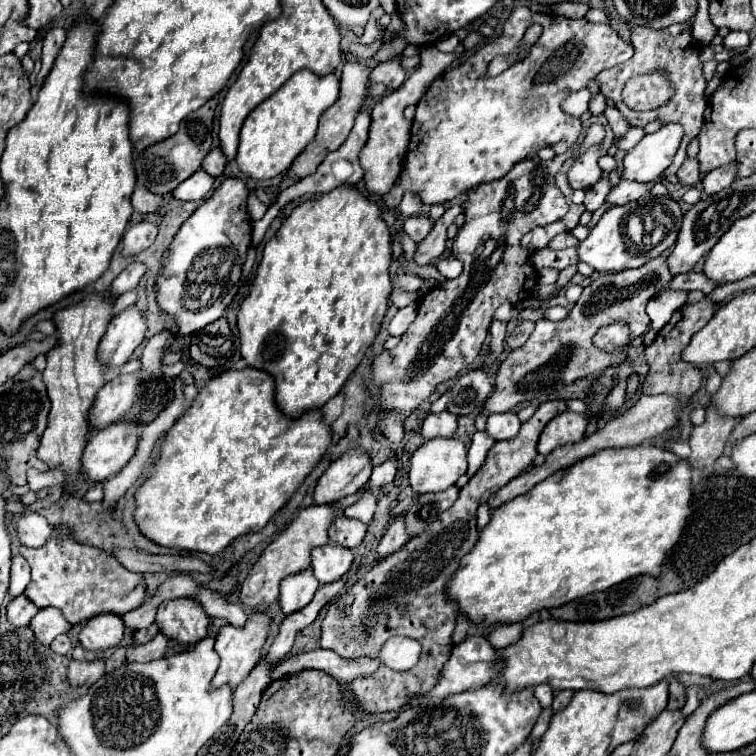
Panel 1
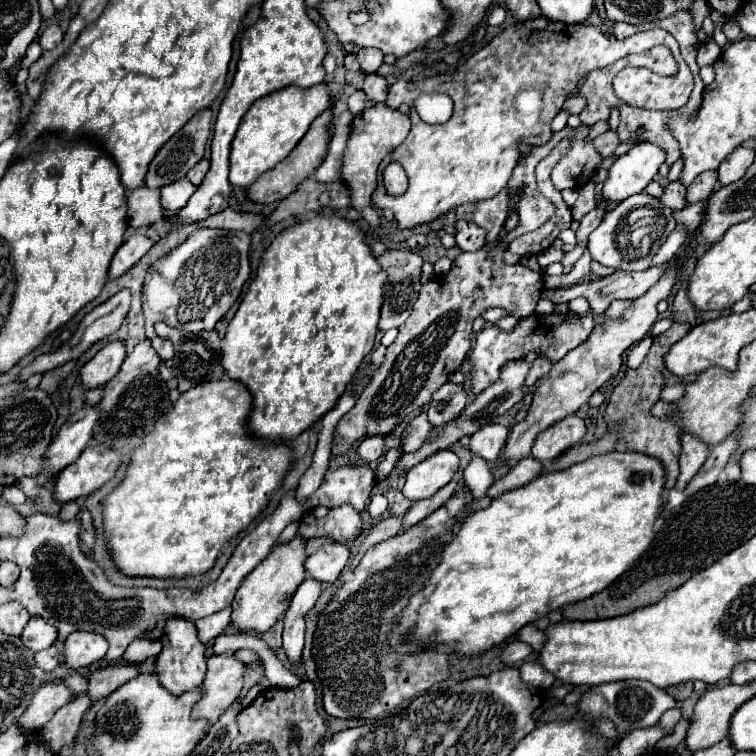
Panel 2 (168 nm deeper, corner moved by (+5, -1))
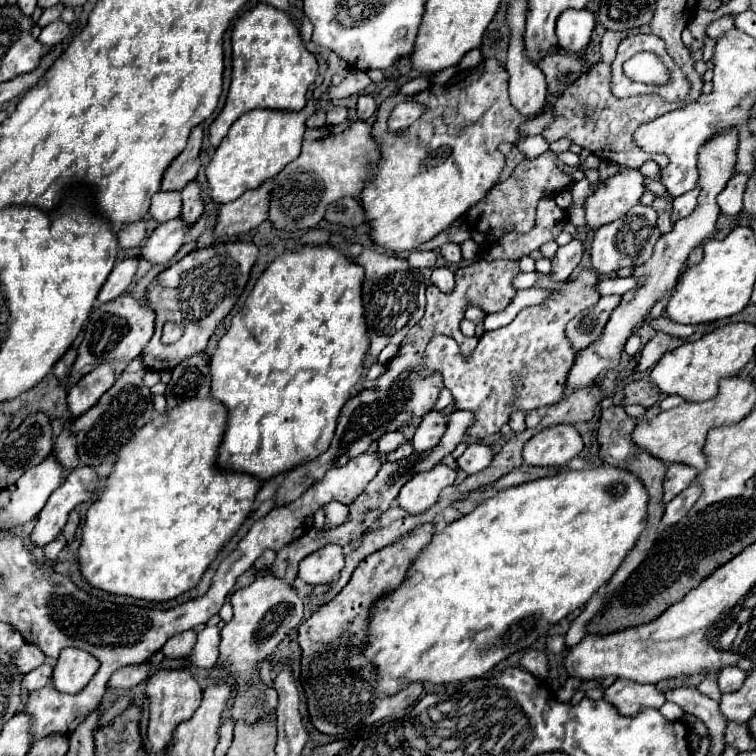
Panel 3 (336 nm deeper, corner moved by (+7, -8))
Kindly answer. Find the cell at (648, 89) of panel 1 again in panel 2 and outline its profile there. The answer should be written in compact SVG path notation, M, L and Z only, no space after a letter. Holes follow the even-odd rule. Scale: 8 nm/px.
M537 17L537 19L523 23L523 27L519 27L519 23L517 23L509 29L505 29L503 33L499 33L489 45L485 45L481 51L471 55L463 65L459 65L451 77L449 77L449 73L445 73L445 75L421 79L419 83L395 81L389 89L387 101L409 103L409 99L411 99L411 103L413 103L413 99L419 97L421 93L433 93L433 91L447 93L453 99L453 115L443 125L427 125L419 119L419 115L413 109L411 131L409 131L407 139L391 155L387 155L387 159L379 167L379 183L377 183L377 189L373 193L373 205L389 207L401 229L413 229L417 225L435 221L437 217L445 215L447 211L451 211L463 203L475 203L475 201L491 199L509 181L511 171L513 171L515 163L519 161L519 149L517 149L519 143L541 145L541 143L547 143L551 139L553 133L551 133L549 125L551 125L553 117L559 113L563 99L567 99L577 89L577 83L581 77L585 77L593 69L603 69L609 63L615 63L617 59L621 59L625 55L641 53L641 51L647 51L649 47L661 45L661 43L671 49L673 57L679 63L679 73L673 77L659 77L659 75L651 73L649 69L623 69L613 79L613 91L619 99L623 99L625 103L631 103L633 107L651 107L651 109L673 111L673 109L679 109L687 103L687 99L693 91L693 75L691 75L687 63L683 61L683 57L679 53L679 45L673 39L673 35L659 29L659 27L635 33L629 39L619 41L615 37L607 37L605 33L599 31L599 27L593 27L593 25L585 25L585 23L583 25L563 25L559 21ZM535 39L541 39L541 41L549 39L547 41L547 55L525 55L525 53L543 51L541 49L543 45L535 45L535 43L539 43ZM389 161L399 161L401 167L405 169L407 179L409 179L407 191L399 197L389 195L385 191L385 187L381 187L381 171Z

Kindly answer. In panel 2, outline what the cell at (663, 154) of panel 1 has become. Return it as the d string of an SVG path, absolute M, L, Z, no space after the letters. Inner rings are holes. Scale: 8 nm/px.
M653 143L631 147L611 165L601 197L609 203L621 203L631 195L641 193L653 181L661 163L665 163L665 153Z

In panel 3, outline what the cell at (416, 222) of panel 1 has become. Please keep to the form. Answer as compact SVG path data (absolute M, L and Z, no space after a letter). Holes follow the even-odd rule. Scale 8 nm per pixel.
M411 252L407 260L413 268L425 268L425 266L433 268L435 260L437 260L437 254L435 252Z

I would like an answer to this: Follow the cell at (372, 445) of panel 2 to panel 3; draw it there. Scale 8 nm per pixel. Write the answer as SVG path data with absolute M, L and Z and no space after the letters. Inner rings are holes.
M397 430L397 432L389 432L389 434L383 434L379 440L377 440L377 452L383 452L383 454L389 454L391 450L399 448L401 444L405 442L403 434Z

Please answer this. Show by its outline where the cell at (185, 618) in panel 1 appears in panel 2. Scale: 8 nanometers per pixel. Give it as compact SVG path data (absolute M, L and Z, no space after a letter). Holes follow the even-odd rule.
M169 619L165 627L165 635L161 637L161 643L163 643L163 651L155 661L155 675L159 677L159 683L167 691L171 691L171 695L183 695L187 691L201 687L207 671L205 667L207 659L205 659L205 647L197 639L195 625L183 619Z

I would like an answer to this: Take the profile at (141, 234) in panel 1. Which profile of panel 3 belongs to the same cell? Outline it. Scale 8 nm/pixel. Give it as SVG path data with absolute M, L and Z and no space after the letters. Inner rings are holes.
M123 258L115 264L113 272L109 274L107 282L103 284L103 288L99 292L99 298L97 298L99 304L115 300L117 296L121 296L127 290L127 286L131 284L131 280L137 272L137 264L139 264L137 258Z

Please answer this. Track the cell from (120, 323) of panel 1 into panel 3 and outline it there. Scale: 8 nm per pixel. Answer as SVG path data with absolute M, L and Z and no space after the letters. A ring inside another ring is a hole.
M99 364L95 370L85 374L71 390L67 396L71 416L77 418L83 412L87 412L111 386L115 384L115 370L111 364Z

